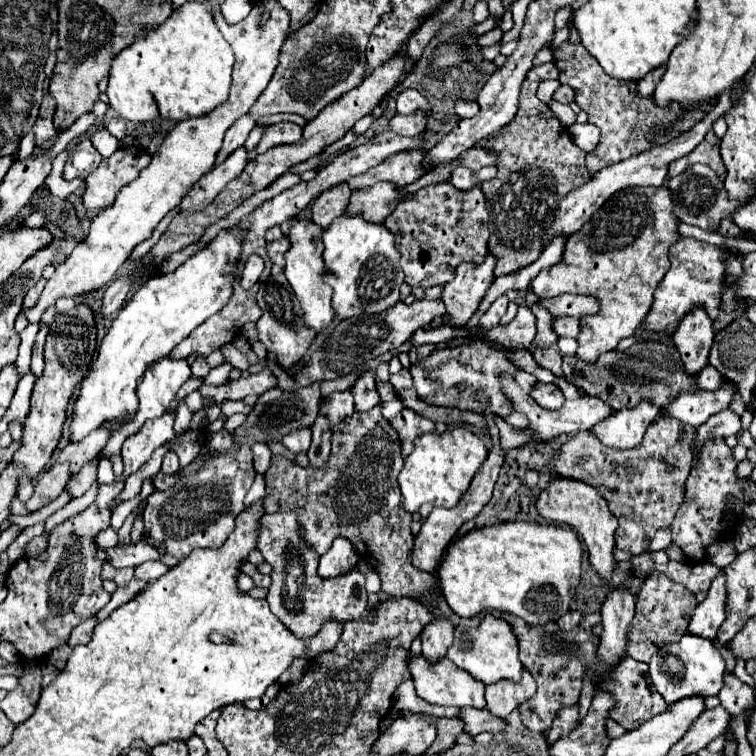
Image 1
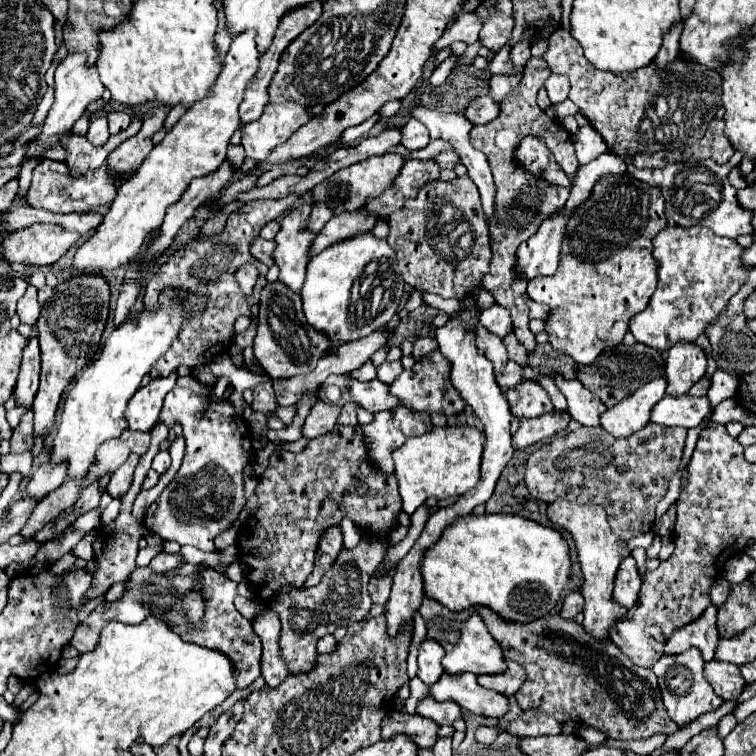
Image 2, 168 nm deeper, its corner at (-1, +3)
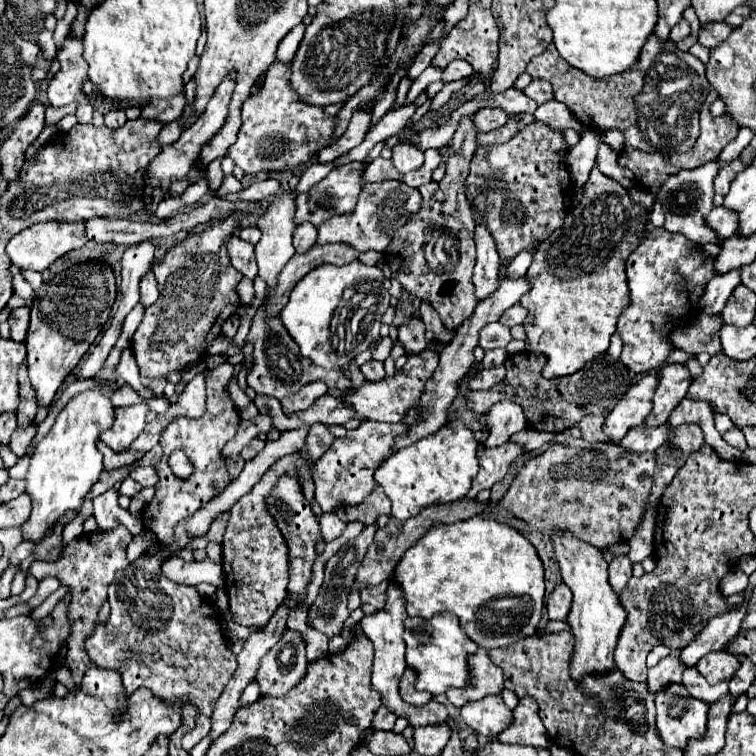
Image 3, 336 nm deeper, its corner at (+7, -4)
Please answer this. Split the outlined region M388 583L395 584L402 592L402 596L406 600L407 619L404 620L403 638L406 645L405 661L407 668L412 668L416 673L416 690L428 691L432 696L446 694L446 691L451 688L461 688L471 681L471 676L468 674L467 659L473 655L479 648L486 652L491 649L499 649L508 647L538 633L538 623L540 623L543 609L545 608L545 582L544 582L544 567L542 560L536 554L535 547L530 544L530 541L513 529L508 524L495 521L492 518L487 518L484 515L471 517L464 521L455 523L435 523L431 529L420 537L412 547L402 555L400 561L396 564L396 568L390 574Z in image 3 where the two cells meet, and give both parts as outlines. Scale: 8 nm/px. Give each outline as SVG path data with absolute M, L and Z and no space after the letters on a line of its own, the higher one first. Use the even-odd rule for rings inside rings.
M484 515L432 525L426 535L402 555L388 583L395 584L401 590L408 616L428 619L438 613L455 613L469 639L486 652L508 647L537 634L545 608L544 567L535 547L516 529Z
M438 613L428 619L408 616L404 620L403 638L406 666L416 673L416 690L428 691L436 696L446 694L451 688L464 687L471 681L467 659L479 648L466 635L455 613Z

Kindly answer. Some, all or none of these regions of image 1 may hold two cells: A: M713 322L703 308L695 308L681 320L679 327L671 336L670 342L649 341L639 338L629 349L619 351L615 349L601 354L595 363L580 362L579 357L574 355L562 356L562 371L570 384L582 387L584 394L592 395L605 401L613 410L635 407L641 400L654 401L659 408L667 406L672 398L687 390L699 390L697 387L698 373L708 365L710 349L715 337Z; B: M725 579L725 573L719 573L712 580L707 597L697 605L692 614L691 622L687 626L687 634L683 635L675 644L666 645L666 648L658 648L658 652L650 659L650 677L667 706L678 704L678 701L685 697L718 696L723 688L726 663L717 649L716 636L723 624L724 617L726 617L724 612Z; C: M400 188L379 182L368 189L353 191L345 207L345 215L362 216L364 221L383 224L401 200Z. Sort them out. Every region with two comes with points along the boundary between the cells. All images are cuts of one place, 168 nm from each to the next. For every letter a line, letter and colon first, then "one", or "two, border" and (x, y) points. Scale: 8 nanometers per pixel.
A: two, border (671, 341), (674, 349), (679, 354), (679, 362), (683, 370), (688, 375), (697, 376)
B: two, border (687, 634), (703, 636), (715, 642)
C: one

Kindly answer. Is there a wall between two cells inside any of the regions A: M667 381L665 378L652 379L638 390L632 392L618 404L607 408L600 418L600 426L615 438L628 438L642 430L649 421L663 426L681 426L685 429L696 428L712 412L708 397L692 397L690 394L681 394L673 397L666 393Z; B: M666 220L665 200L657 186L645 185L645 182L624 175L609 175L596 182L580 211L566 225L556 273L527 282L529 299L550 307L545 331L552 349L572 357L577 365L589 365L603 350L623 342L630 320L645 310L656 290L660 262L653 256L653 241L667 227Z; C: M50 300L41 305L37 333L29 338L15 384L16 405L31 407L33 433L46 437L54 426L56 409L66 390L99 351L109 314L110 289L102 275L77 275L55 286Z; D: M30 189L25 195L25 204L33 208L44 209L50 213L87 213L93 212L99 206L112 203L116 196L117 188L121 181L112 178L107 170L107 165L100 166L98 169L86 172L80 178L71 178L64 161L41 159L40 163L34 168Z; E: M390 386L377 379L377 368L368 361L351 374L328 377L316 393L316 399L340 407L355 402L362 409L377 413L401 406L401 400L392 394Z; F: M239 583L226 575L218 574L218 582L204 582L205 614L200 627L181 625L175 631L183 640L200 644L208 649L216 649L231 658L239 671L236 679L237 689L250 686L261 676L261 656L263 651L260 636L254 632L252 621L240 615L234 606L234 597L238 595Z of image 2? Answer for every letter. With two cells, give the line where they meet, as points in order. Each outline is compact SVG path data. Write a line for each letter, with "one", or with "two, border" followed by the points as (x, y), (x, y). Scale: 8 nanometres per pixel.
A: two, border (665, 392), (651, 408), (649, 420)
B: one
C: two, border (36, 333), (40, 352), (40, 372), (38, 386), (31, 401), (31, 406)
D: one
E: two, border (350, 374), (362, 381), (376, 379)
F: one

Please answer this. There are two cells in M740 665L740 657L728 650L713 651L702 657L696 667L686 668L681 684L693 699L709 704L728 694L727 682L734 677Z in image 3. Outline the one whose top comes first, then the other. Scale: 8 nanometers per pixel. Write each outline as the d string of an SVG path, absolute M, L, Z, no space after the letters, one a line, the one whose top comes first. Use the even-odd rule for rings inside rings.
M728 650L713 651L700 659L695 669L705 678L710 685L715 683L728 682L734 673L740 668L740 657L729 653Z
M695 667L686 668L682 676L681 684L684 685L693 699L699 699L708 704L720 700L720 697L723 697L723 695L729 692L727 682L710 685Z

